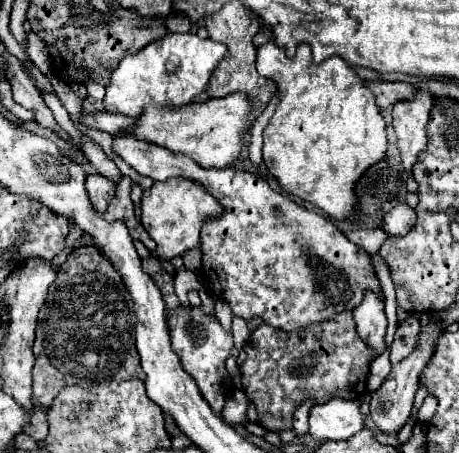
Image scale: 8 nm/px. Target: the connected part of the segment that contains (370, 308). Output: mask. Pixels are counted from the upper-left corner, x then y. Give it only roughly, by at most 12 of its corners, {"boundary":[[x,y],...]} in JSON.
{"boundary":[[370,291],[352,311],[356,333],[374,351],[386,349],[384,301]]}

